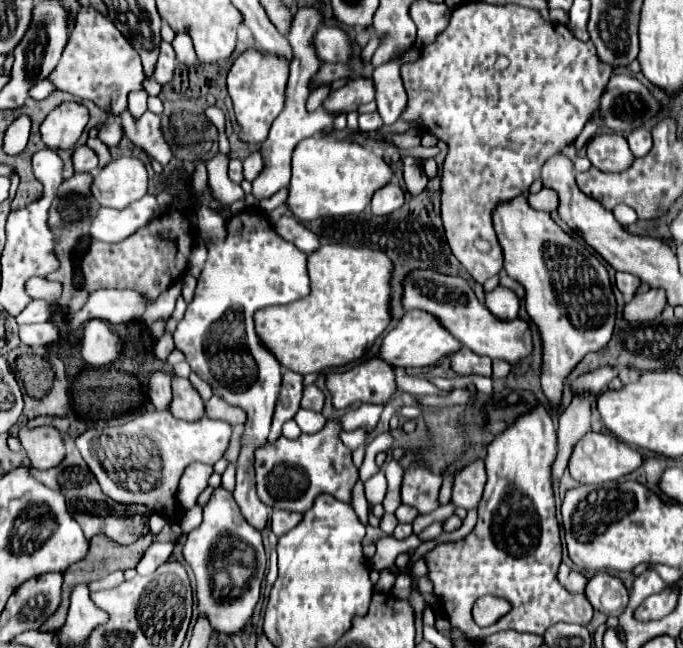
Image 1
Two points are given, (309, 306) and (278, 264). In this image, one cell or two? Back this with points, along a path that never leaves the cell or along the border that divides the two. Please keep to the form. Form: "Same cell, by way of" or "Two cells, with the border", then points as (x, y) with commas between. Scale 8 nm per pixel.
Two cells, with the border (283, 369), (277, 357), (259, 338), (255, 328), (254, 317), (259, 310), (269, 306), (287, 305), (305, 298), (305, 296), (311, 293), (308, 255)

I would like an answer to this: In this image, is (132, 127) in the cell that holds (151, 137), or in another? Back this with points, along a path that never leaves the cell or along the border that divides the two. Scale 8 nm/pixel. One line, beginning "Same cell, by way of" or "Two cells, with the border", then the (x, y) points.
Same cell, by way of (135, 138)

